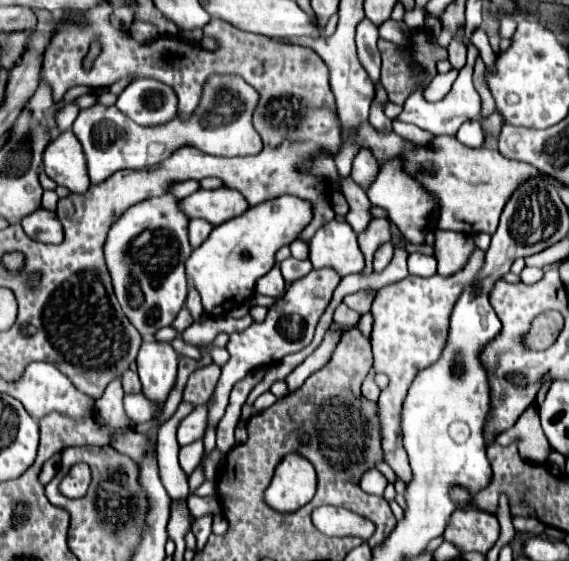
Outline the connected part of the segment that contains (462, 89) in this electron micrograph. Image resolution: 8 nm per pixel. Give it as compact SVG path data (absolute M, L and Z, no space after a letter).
M462 70L462 72L458 74L456 82L454 82L454 86L452 86L452 92L448 92L440 102L434 102L434 104L426 102L426 100L422 98L422 88L420 88L420 90L416 90L416 92L406 100L404 110L400 112L400 116L398 116L396 120L416 124L416 126L420 126L420 128L424 128L424 130L428 130L428 132L432 132L432 134L456 134L458 128L460 128L464 122L468 122L468 120L476 118L476 114L480 114L480 104L482 104L480 94L474 90L474 84L472 84L472 72Z

